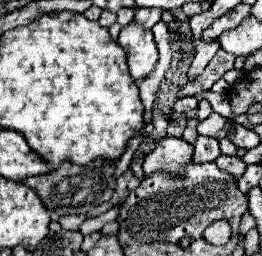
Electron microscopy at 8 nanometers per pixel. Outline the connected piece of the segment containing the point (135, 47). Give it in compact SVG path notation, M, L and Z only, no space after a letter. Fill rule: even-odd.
M132 21L126 27L122 27L118 43L128 55L128 67L132 79L136 83L142 81L158 61L158 49L152 31L146 29L142 23Z

